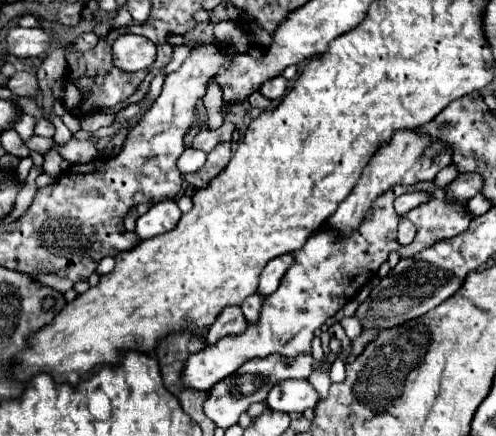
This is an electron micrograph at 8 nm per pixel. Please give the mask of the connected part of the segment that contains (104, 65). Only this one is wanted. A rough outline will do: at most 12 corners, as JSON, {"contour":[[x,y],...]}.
{"contour":[[111,30],[67,56],[63,104],[87,116],[129,98],[147,70],[113,66]]}

